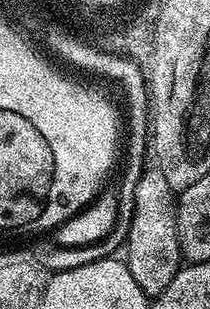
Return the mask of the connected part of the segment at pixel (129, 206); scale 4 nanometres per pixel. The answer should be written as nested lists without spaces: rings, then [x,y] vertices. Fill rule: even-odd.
[[[97,49],[96,54],[85,54],[79,52],[79,50],[69,50],[69,52],[75,52],[73,56],[69,56],[71,60],[75,62],[83,62],[83,66],[87,68],[93,68],[93,70],[99,70],[99,72],[105,72],[105,74],[111,74],[113,78],[119,78],[127,92],[129,92],[129,98],[131,98],[131,104],[133,104],[133,140],[131,140],[131,168],[127,172],[127,182],[125,182],[125,188],[121,193],[120,199],[120,218],[116,230],[112,233],[107,240],[103,240],[101,243],[94,244],[89,247],[81,248],[56,248],[54,246],[48,246],[41,252],[38,251],[37,259],[45,267],[46,270],[56,272],[63,271],[65,269],[75,269],[77,266],[88,265],[89,262],[110,259],[113,255],[116,255],[126,245],[126,240],[129,234],[129,225],[132,222],[133,207],[134,207],[134,195],[136,193],[137,182],[140,181],[143,169],[146,167],[147,161],[145,161],[145,154],[149,152],[149,129],[150,129],[150,93],[148,84],[145,80],[145,76],[142,74],[142,70],[136,65],[135,61],[130,58],[124,58],[122,55],[113,55],[110,52],[106,52],[105,49]]]

